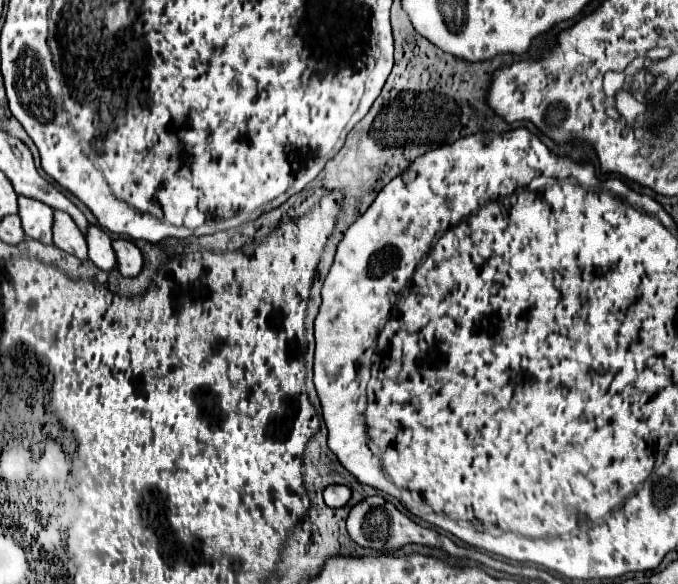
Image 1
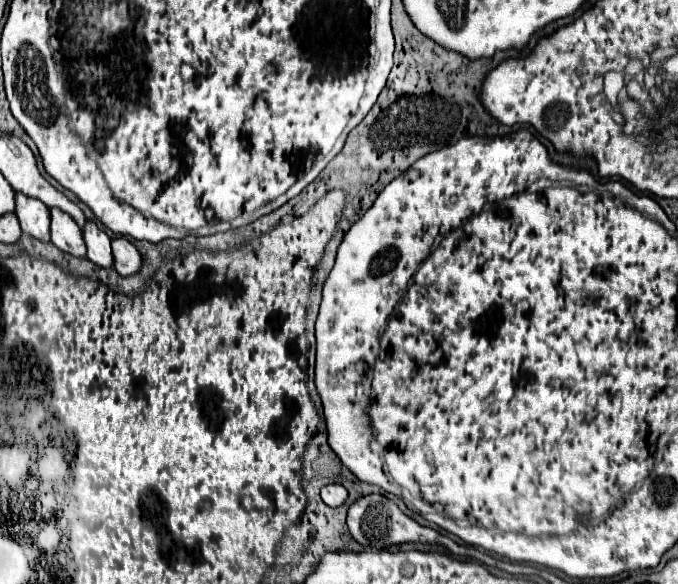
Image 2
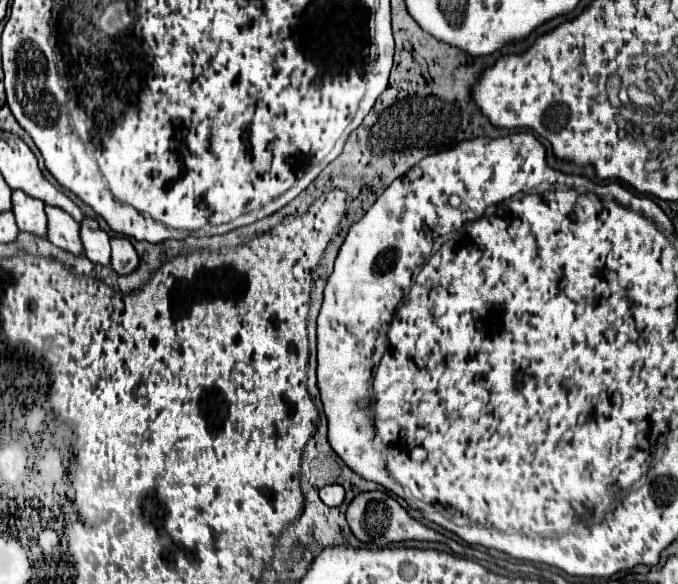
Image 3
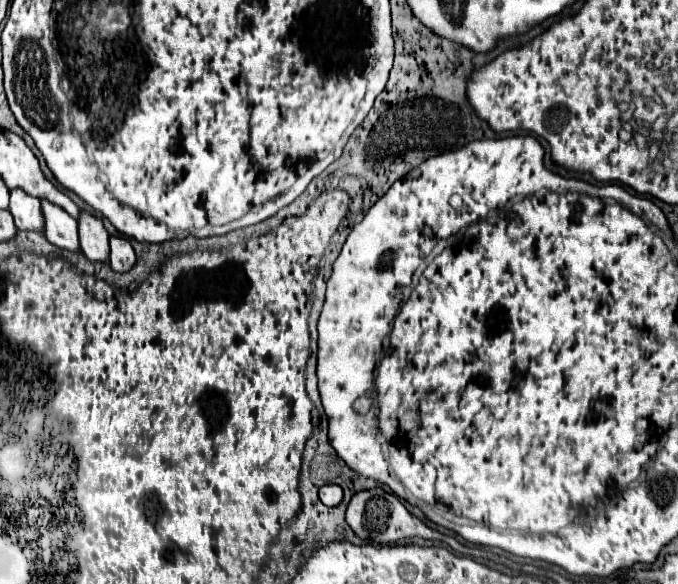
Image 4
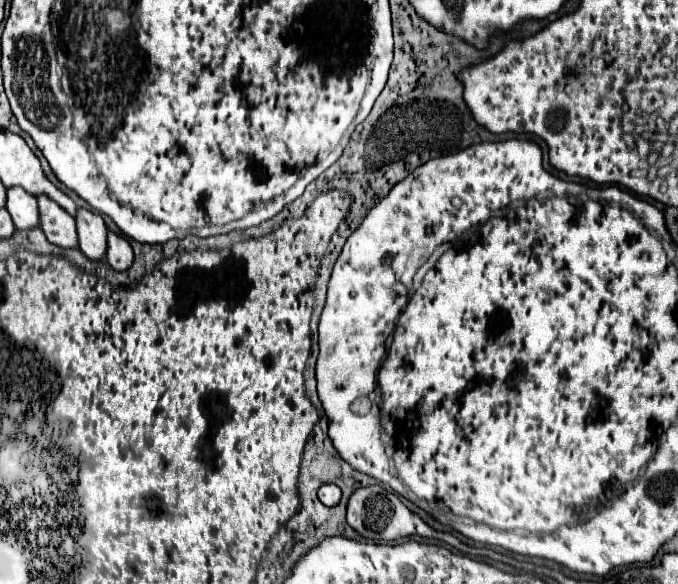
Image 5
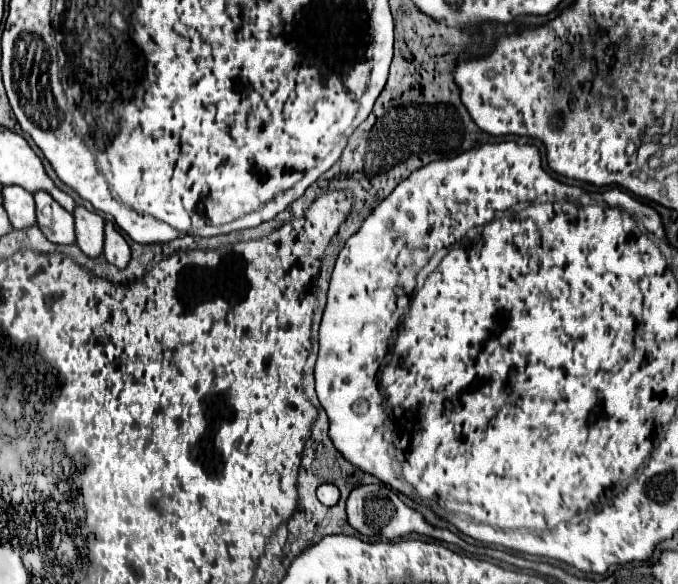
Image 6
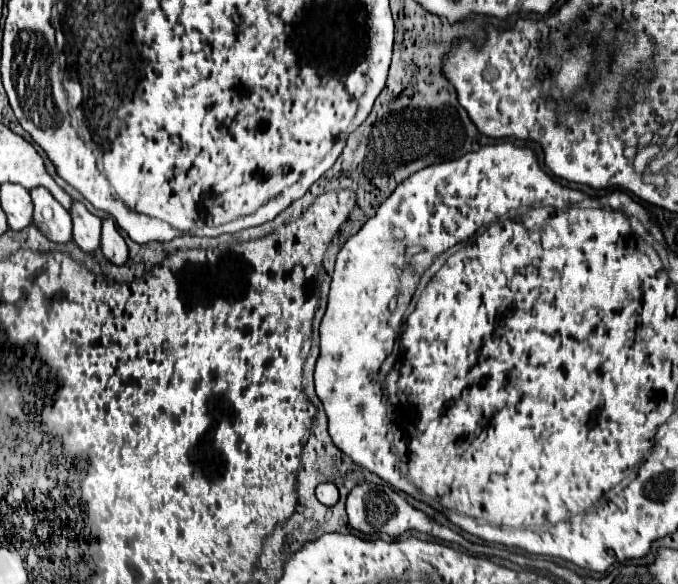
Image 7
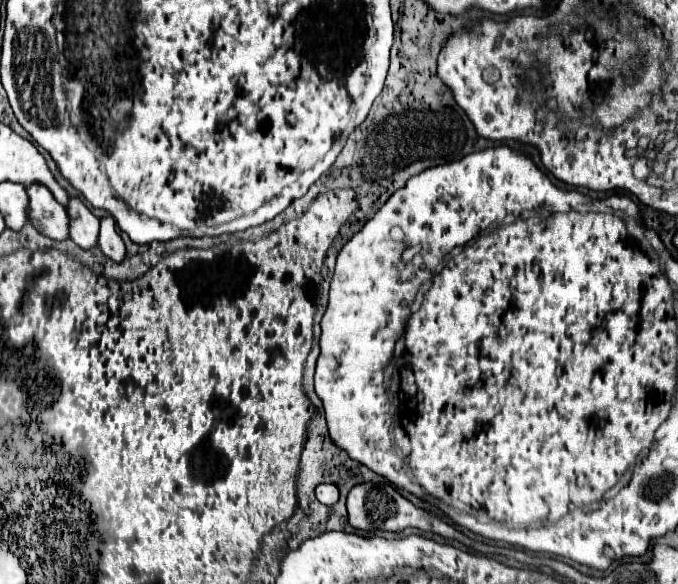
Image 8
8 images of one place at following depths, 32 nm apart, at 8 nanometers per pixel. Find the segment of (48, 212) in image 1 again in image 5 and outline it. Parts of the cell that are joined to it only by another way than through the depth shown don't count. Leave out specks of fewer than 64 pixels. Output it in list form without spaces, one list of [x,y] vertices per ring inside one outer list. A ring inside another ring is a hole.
[[[6,188],[6,210],[18,230],[28,230],[38,226],[38,204],[32,194],[22,188]]]

